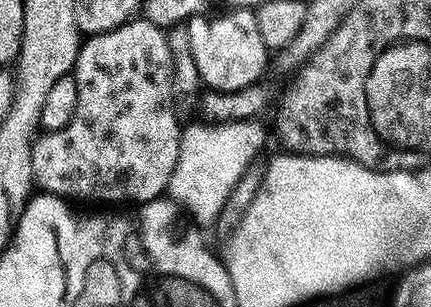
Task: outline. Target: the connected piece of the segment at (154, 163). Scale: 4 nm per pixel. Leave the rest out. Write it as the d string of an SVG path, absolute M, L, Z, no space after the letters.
M134 18L125 24L120 24L115 30L110 32L98 32L90 35L82 43L81 52L77 55L77 67L75 75L79 86L79 102L71 122L63 130L45 132L38 135L33 141L33 153L31 154L31 166L33 167L34 185L42 193L50 196L60 196L66 202L73 200L90 200L93 204L133 204L129 206L140 206L146 204L148 200L156 200L166 195L171 174L175 170L175 162L179 158L179 146L181 145L181 134L183 124L177 120L172 102L172 58L168 45L166 29L155 26L147 19Z

